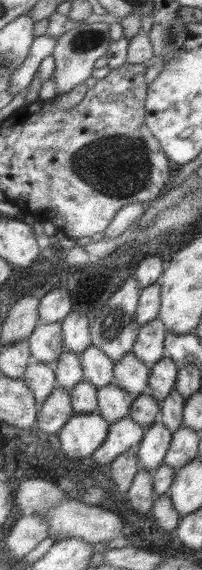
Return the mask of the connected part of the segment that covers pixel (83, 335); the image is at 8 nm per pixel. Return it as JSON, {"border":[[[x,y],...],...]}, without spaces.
{"border":[[[70,311],[61,320],[61,328],[66,351],[80,356],[92,345],[90,322],[86,314]]]}

